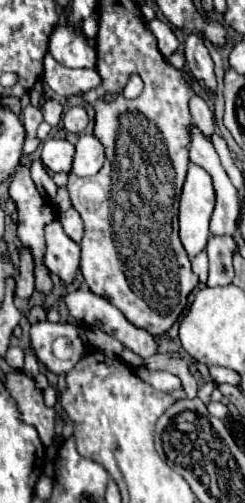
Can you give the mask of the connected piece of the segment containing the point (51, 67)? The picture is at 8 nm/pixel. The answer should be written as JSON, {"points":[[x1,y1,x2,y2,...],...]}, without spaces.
{"points":[[46,55,44,73,46,73,44,75,46,85,64,97,80,95,84,91,98,87,100,83,100,75,96,69,70,69,54,61,52,55]]}

